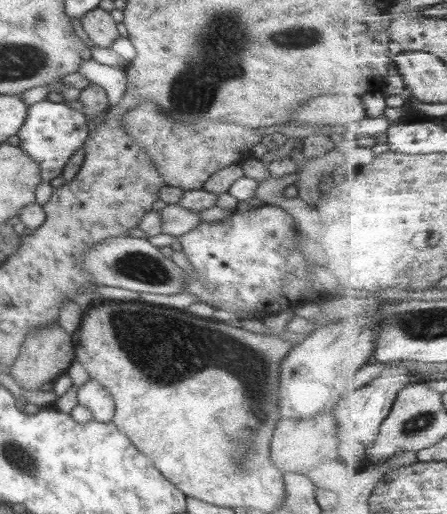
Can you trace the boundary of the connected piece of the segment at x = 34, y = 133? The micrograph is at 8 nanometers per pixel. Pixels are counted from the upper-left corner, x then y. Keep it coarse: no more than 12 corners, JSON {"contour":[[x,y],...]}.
{"contour":[[65,102],[28,106],[16,133],[40,167],[62,174],[90,135],[87,116]]}

